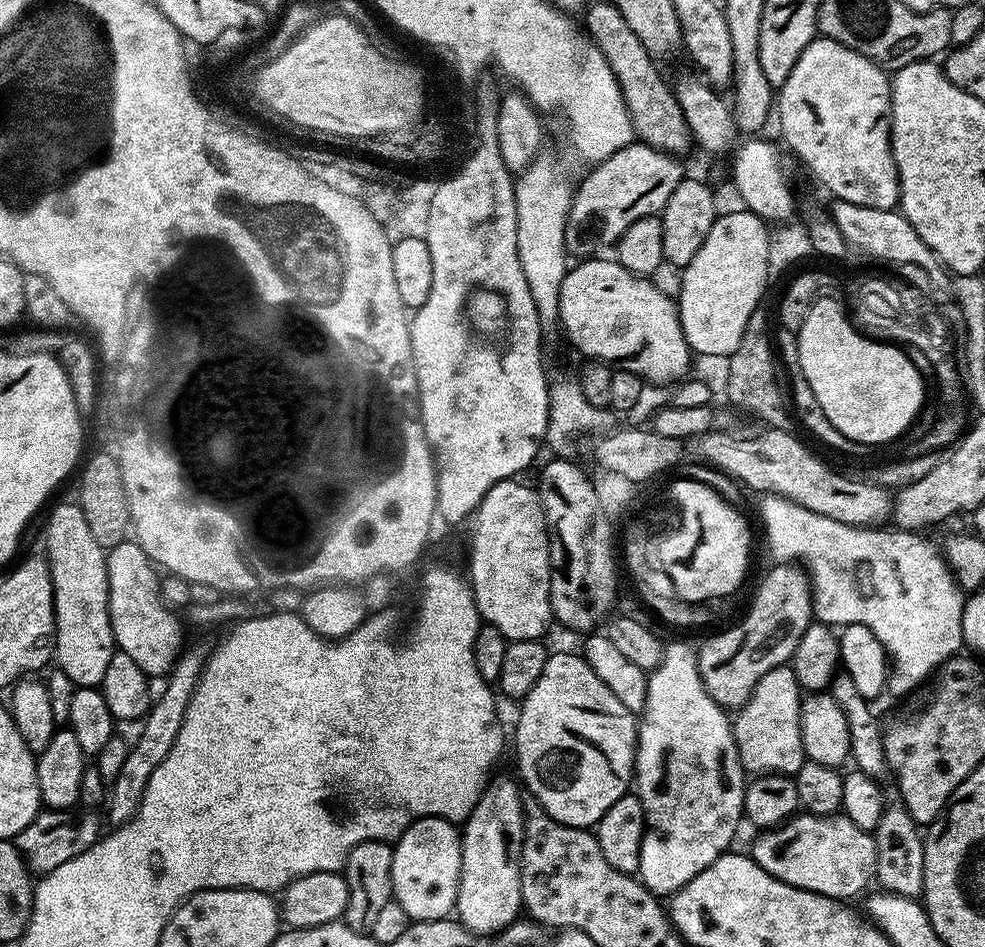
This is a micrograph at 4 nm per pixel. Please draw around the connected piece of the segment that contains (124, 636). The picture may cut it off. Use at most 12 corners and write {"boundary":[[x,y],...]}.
{"boundary":[[107,549],[119,651],[150,678],[172,671],[184,628],[148,555]]}

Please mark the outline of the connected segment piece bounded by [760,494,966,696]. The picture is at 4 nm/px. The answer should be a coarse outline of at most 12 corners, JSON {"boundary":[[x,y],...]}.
{"boundary":[[768,494],[773,561],[814,616],[874,630],[898,695],[961,651],[937,545]]}

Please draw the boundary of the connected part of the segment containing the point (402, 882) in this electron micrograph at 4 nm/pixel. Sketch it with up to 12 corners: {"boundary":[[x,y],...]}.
{"boundary":[[415,820],[392,850],[392,895],[409,921],[453,915],[457,825]]}

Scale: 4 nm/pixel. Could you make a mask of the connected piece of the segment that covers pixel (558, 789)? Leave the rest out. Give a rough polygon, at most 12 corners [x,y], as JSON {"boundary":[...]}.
{"boundary":[[549,655],[516,764],[591,829],[633,783],[637,717],[583,655]]}

